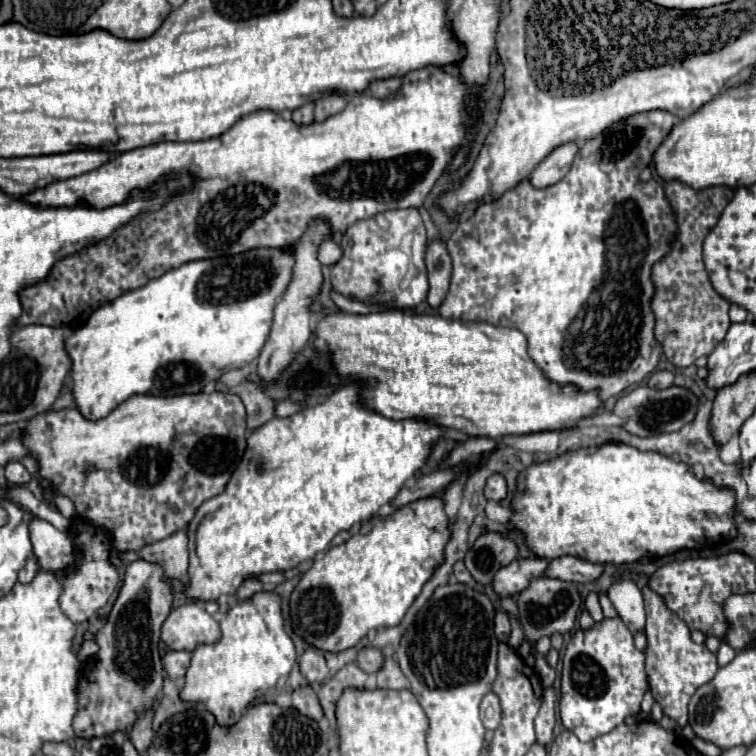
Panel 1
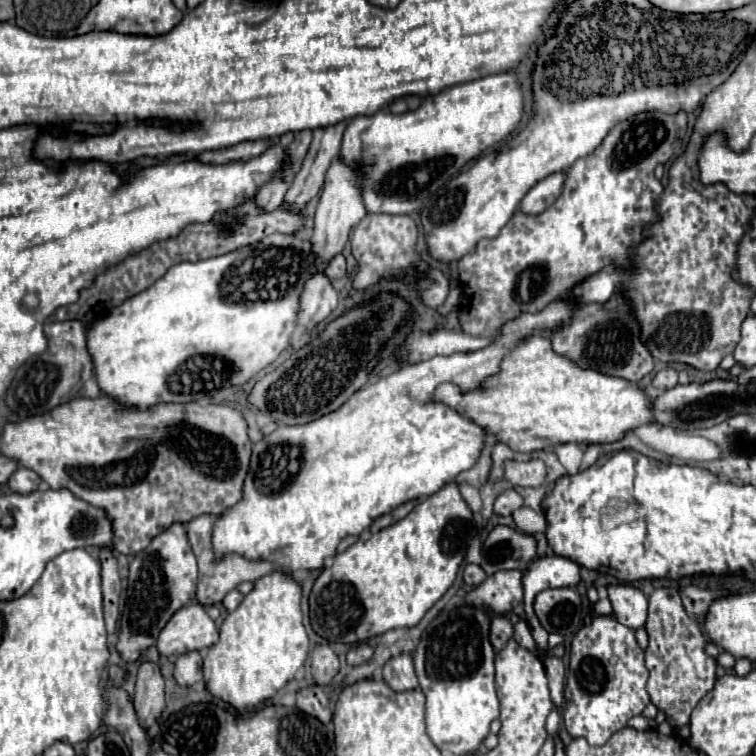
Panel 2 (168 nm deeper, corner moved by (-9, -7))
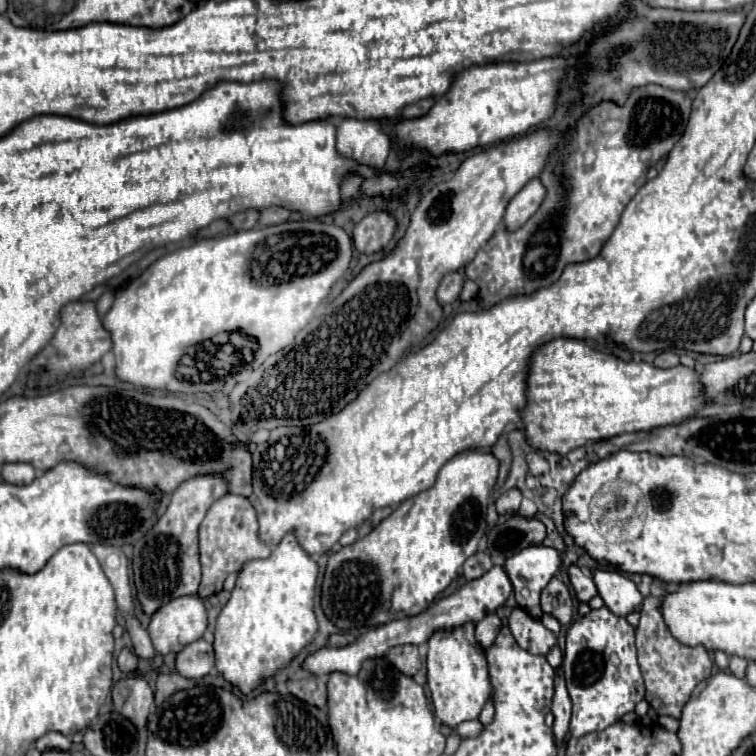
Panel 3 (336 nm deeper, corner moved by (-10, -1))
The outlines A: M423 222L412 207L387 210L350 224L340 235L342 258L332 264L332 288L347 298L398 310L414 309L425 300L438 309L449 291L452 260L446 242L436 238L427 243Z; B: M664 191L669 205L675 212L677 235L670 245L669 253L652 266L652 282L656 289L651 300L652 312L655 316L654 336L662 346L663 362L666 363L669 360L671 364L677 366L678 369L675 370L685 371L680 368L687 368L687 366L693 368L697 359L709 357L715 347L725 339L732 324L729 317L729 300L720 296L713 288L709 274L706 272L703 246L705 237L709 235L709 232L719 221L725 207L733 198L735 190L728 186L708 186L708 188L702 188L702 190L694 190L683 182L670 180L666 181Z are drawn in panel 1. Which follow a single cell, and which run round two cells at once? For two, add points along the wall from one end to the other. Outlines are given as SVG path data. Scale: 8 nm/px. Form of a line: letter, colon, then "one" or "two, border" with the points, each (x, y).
A: two, border (428, 244), (424, 255), (429, 287), (426, 299)
B: one

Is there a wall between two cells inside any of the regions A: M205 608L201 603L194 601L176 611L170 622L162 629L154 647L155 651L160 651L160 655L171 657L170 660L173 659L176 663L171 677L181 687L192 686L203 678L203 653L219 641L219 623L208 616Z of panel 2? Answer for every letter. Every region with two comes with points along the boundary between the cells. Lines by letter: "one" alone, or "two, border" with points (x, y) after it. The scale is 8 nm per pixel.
A: two, border (202, 653), (198, 650), (191, 650), (173, 659)

